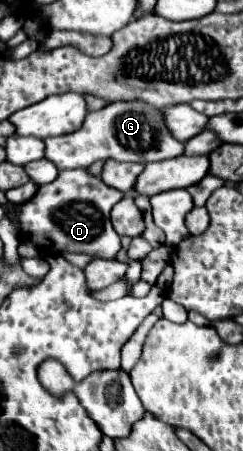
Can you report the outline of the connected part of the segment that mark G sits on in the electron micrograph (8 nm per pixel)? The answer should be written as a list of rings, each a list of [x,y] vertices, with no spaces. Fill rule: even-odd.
[[[109,103],[101,111],[87,113],[83,127],[75,133],[59,135],[59,137],[47,137],[45,141],[45,157],[61,171],[61,169],[81,169],[89,167],[91,163],[99,159],[117,159],[117,161],[139,161],[139,163],[151,163],[151,161],[163,161],[171,157],[179,157],[183,153],[183,143],[173,139],[169,129],[163,123],[161,111],[139,103]]]

